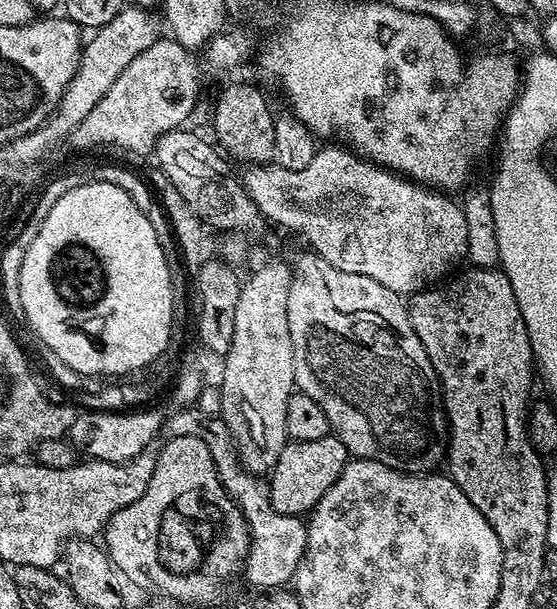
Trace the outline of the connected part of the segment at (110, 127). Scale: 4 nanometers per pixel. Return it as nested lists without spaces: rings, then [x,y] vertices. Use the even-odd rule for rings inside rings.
[[[157,38],[130,66],[126,66],[110,86],[110,90],[92,108],[92,111],[70,133],[68,144],[80,150],[112,146],[125,148],[128,152],[151,153],[158,138],[170,130],[187,125],[188,115],[196,108],[200,100],[200,64],[196,61],[197,53],[191,48],[184,48],[171,38]]]

